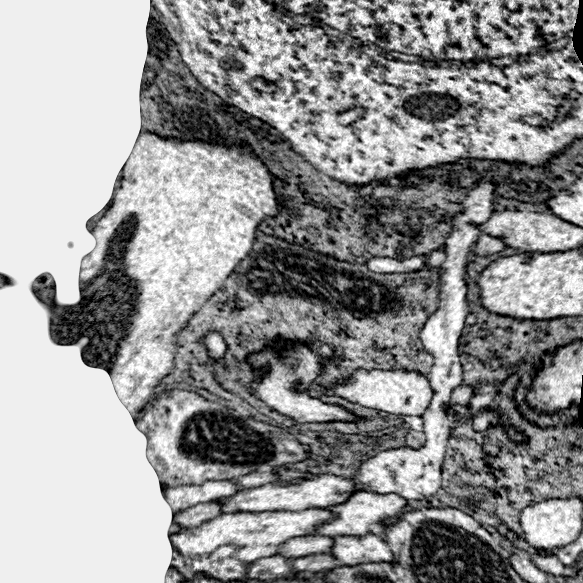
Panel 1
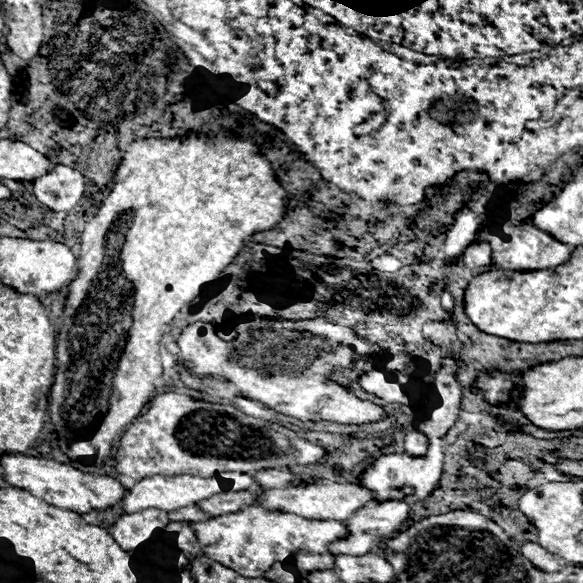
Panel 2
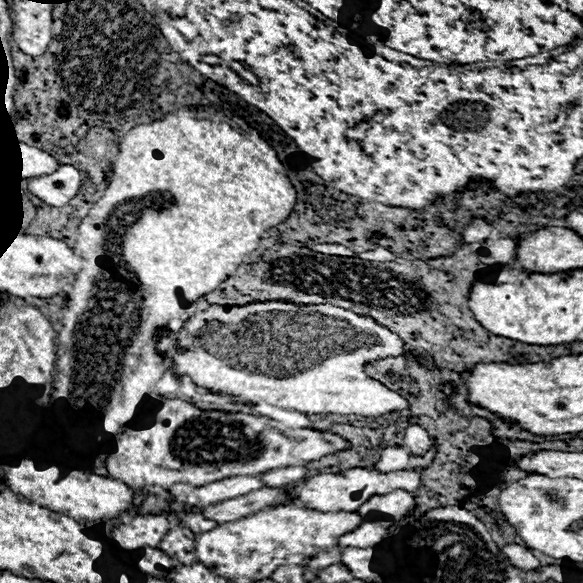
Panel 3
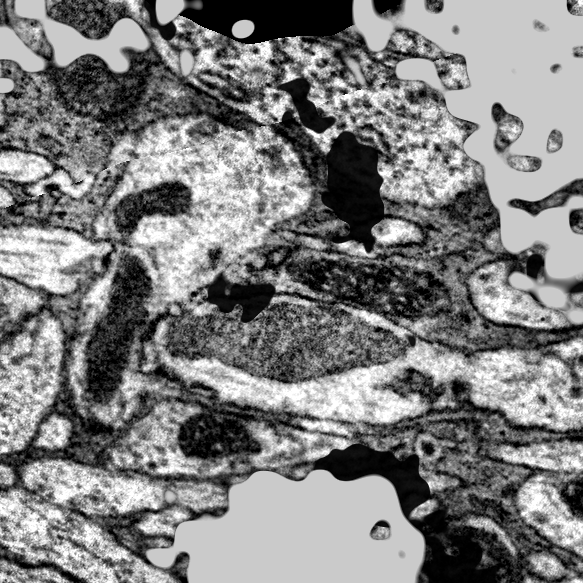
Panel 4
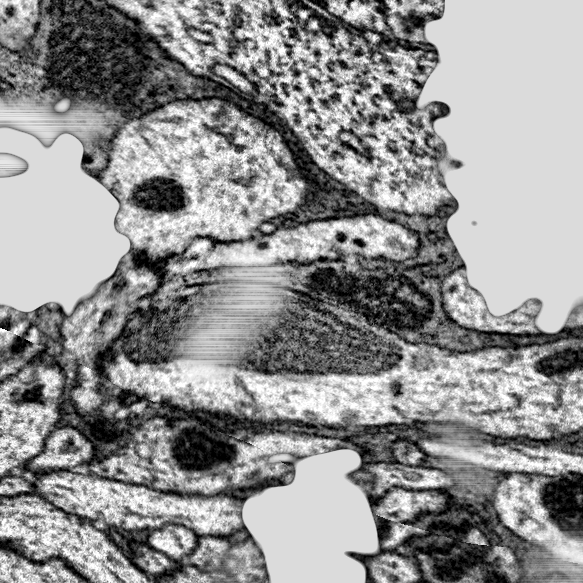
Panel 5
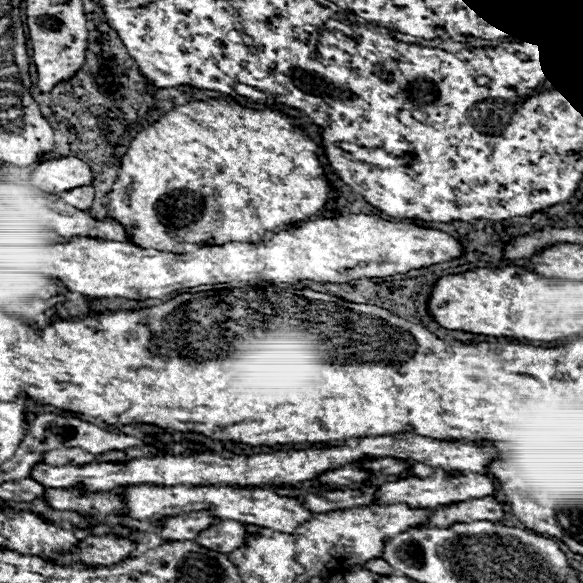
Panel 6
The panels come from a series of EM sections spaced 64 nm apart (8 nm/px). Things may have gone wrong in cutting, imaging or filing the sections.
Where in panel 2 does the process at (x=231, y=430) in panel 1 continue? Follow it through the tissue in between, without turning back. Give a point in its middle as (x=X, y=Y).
(x=179, y=434)

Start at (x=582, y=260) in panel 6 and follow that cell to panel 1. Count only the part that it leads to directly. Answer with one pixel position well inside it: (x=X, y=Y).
(x=538, y=233)

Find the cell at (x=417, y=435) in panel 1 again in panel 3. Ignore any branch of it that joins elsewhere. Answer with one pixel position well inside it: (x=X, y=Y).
(x=417, y=440)

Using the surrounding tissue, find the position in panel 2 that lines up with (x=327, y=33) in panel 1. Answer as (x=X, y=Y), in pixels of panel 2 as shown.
(x=346, y=34)

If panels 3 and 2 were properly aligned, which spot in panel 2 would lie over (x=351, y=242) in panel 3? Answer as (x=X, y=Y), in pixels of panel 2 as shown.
(x=358, y=251)

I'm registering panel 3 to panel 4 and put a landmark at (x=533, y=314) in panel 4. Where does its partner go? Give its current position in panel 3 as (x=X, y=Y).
(x=528, y=328)

